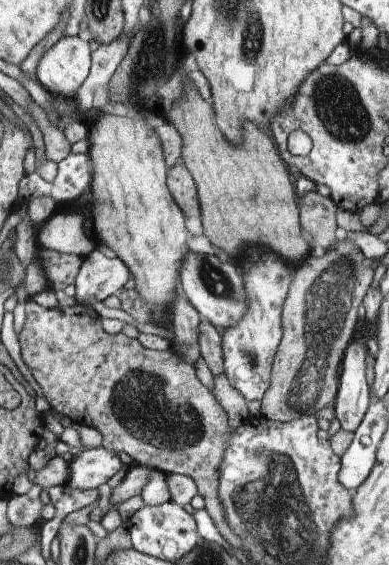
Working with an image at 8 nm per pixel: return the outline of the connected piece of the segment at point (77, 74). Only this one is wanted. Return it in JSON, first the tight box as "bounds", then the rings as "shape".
{"bounds":[37,35,92,99],"shape":[[[78,35],[63,36],[39,61],[37,79],[51,94],[74,99],[92,68],[92,48]]]}

